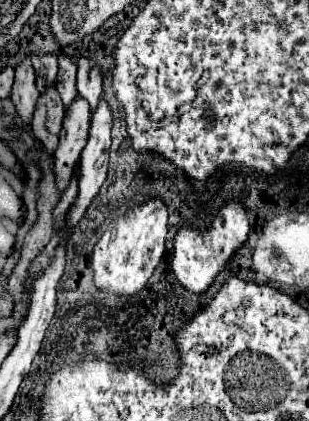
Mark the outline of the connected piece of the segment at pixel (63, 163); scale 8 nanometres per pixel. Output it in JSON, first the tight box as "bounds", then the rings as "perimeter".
{"bounds":[54,95,90,191],"perimeter":[[[76,95],[72,107],[68,107],[64,115],[60,143],[54,151],[54,173],[60,191],[68,185],[72,171],[80,159],[80,153],[88,141],[88,127],[90,127],[88,103],[84,103],[84,99]]]}

